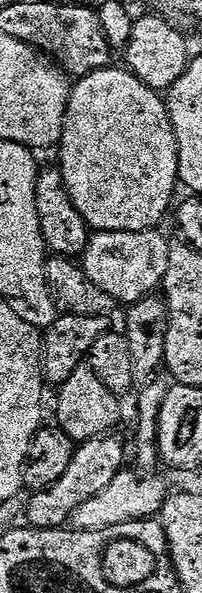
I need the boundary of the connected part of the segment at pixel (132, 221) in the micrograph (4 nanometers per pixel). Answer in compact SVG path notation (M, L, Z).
M106 68L104 70L97 70L93 74L88 74L87 77L80 79L80 81L70 89L69 107L67 108L67 116L65 117L65 127L61 133L61 140L59 143L59 151L61 150L59 169L65 181L67 192L75 204L75 208L81 213L85 223L94 231L139 232L140 230L152 230L158 225L157 221L159 221L164 214L170 213L171 207L166 204L165 200L127 200L127 192L125 192L125 184L127 184L127 182L125 182L125 172L127 172L127 166L131 166L131 170L135 170L135 168L141 170L141 166L143 166L143 172L145 172L145 174L143 174L143 182L141 182L141 178L137 180L137 182L139 182L139 188L141 188L141 184L143 184L143 190L139 190L139 192L145 192L145 194L143 194L145 198L159 198L159 196L161 196L159 192L155 192L155 174L151 174L151 154L145 154L145 146L135 146L135 142L177 142L175 140L173 125L169 119L169 107L166 99L162 97L158 91L147 88L147 84L140 82L134 74L129 73L128 69L113 69L114 68Z

